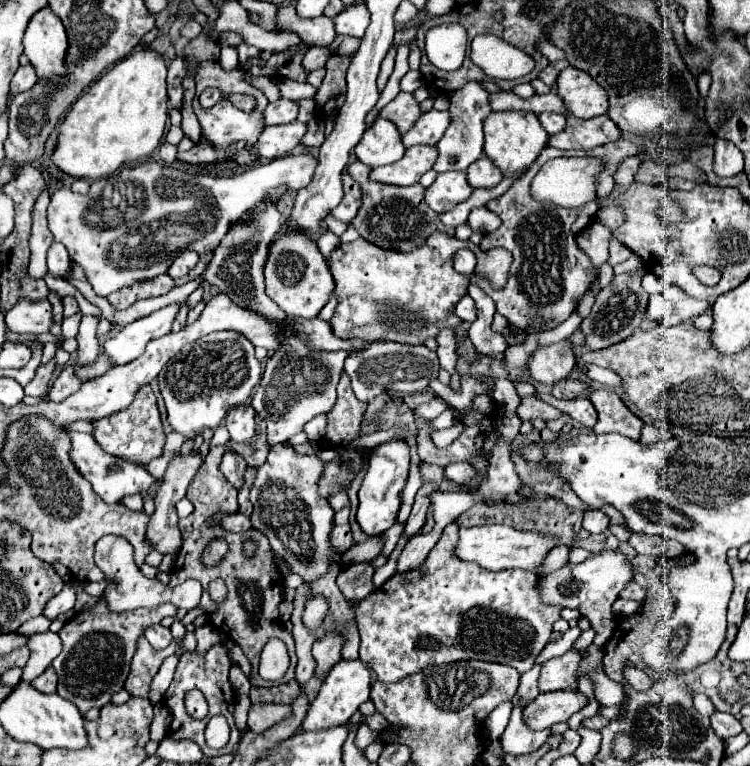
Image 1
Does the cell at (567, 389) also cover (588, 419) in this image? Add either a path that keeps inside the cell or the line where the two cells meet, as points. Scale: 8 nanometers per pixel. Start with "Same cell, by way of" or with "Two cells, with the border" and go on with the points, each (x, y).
Two cells, with the border (551, 394), (552, 396), (555, 396), (556, 398), (562, 400), (571, 400), (574, 398), (588, 397)

